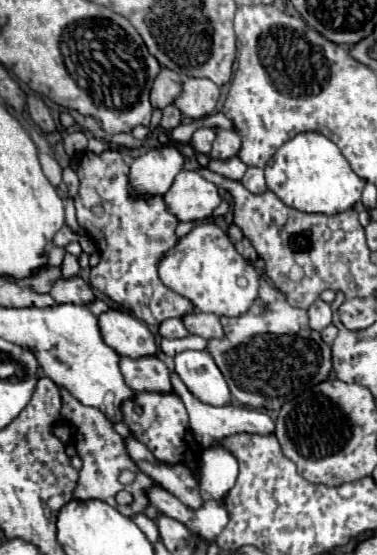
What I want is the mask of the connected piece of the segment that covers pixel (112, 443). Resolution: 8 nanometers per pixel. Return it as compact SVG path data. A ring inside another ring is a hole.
M61 389L61 395L63 395L63 409L61 409L61 417L65 421L69 421L73 427L75 427L75 447L77 447L77 453L83 461L83 469L79 471L79 481L77 481L77 487L73 491L73 497L75 499L81 499L81 501L87 501L87 499L99 499L99 501L105 501L107 505L119 509L123 515L127 517L133 517L135 513L141 513L149 503L147 503L147 495L143 495L143 487L151 487L151 479L147 479L147 475L143 475L135 463L131 463L131 457L127 455L127 449L125 449L125 443L123 443L123 437L119 433L115 433L113 429L113 423L95 407L85 407L83 403L79 403L67 389ZM121 471L133 471L135 473L135 481L131 485L123 485L119 481L119 475ZM119 491L129 491L133 495L133 503L131 505L117 505L115 501L115 495Z

